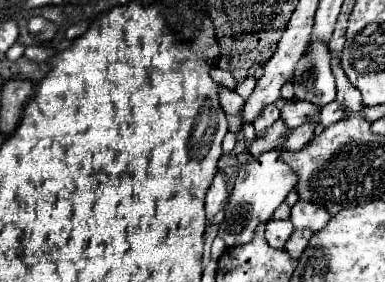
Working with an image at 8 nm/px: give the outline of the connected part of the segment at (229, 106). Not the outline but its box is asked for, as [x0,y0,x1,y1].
[220,87,244,115]

